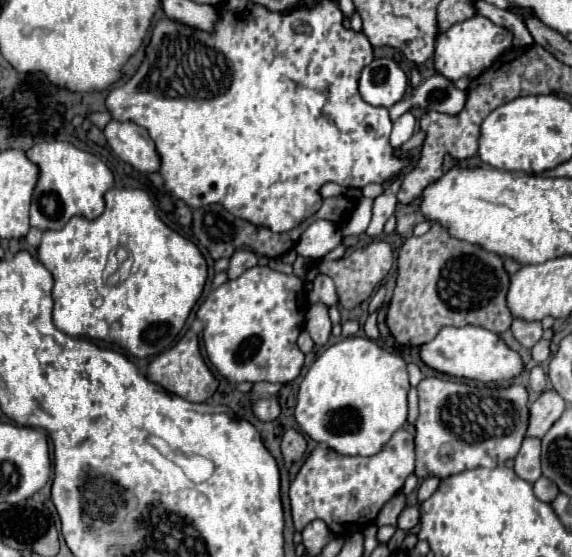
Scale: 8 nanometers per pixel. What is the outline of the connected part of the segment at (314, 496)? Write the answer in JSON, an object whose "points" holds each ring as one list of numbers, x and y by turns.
{"points":[[397,430,373,456,343,456,325,444,319,444,291,482,289,496,295,530,301,532,311,520,321,518,333,534,357,532,357,528,373,522,383,504,403,488,403,482,409,474,413,474,413,468,413,434,407,430]]}

